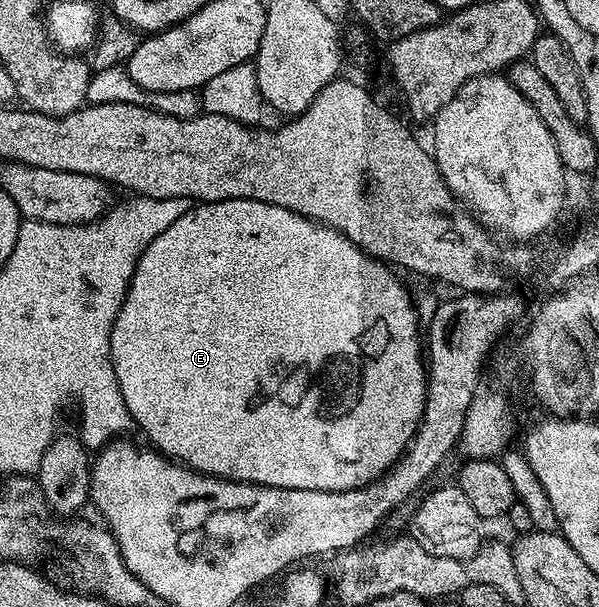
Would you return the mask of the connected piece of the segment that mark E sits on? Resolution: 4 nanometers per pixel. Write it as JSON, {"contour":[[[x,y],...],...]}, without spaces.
{"contour":[[[223,199],[223,200],[222,200],[222,201],[218,201],[218,202],[217,202],[217,203],[202,203],[202,202],[197,202],[197,203],[196,203],[196,204],[195,204],[195,205],[192,205],[192,206],[189,206],[189,208],[188,208],[188,211],[187,211],[187,212],[186,212],[186,213],[182,213],[182,217],[178,217],[178,221],[174,221],[174,225],[170,225],[170,229],[166,229],[166,230],[165,230],[165,231],[163,231],[163,232],[162,232],[162,233],[158,233],[158,237],[154,237],[154,241],[150,241],[150,245],[146,245],[146,249],[145,249],[145,250],[144,250],[144,251],[143,251],[143,252],[142,252],[142,254],[141,254],[141,255],[140,255],[140,259],[139,259],[139,260],[138,260],[138,262],[137,262],[137,263],[136,263],[136,268],[135,268],[135,269],[134,269],[134,273],[133,273],[133,274],[132,274],[132,280],[131,280],[131,281],[130,281],[130,285],[129,285],[129,286],[128,286],[128,292],[127,292],[127,293],[126,293],[126,297],[125,297],[125,298],[124,298],[124,300],[123,300],[123,301],[122,301],[122,305],[121,305],[121,306],[120,306],[120,308],[119,308],[119,309],[118,309],[118,317],[117,317],[117,318],[116,318],[116,320],[115,320],[115,321],[114,321],[114,322],[113,322],[113,323],[112,323],[112,332],[111,332],[111,333],[110,333],[110,353],[111,353],[111,354],[112,354],[112,360],[111,360],[111,365],[112,365],[112,367],[113,367],[113,369],[114,369],[114,374],[115,374],[115,376],[116,376],[116,378],[117,378],[117,381],[118,381],[118,389],[120,389],[120,390],[121,390],[121,393],[122,393],[122,400],[124,400],[124,401],[125,401],[125,412],[127,412],[127,414],[128,414],[128,415],[130,415],[130,414],[132,414],[132,419],[133,419],[133,421],[134,421],[134,422],[136,422],[136,423],[137,423],[137,425],[138,425],[138,426],[140,426],[140,427],[141,427],[141,429],[142,429],[142,430],[144,430],[144,435],[145,435],[145,437],[146,437],[146,438],[148,438],[148,439],[149,439],[149,440],[148,440],[148,439],[145,439],[145,440],[147,440],[147,442],[148,442],[148,443],[149,443],[149,444],[151,444],[151,446],[152,446],[152,447],[153,447],[153,448],[155,448],[155,450],[157,450],[157,451],[159,451],[159,452],[160,452],[160,454],[162,454],[162,455],[167,455],[167,456],[168,456],[168,458],[169,458],[169,459],[171,459],[171,460],[173,460],[173,461],[175,461],[175,462],[177,462],[177,463],[183,463],[183,464],[184,464],[184,466],[185,466],[185,467],[190,467],[190,468],[192,468],[192,470],[193,470],[193,471],[198,471],[198,472],[200,472],[200,474],[202,474],[202,475],[218,475],[218,476],[220,476],[220,478],[221,478],[221,479],[237,479],[237,481],[238,481],[238,482],[239,482],[239,483],[261,483],[261,484],[262,484],[262,485],[266,485],[266,486],[267,486],[267,487],[281,487],[281,488],[282,488],[282,489],[318,489],[318,490],[319,490],[319,491],[349,491],[349,490],[350,490],[350,489],[354,489],[354,488],[355,488],[355,487],[365,487],[365,486],[366,486],[366,484],[367,484],[367,483],[373,483],[373,481],[374,481],[374,480],[375,480],[375,479],[378,479],[378,478],[380,478],[380,476],[381,476],[381,475],[383,475],[383,474],[384,474],[384,472],[386,472],[386,471],[389,471],[389,469],[391,469],[391,468],[392,468],[392,466],[394,466],[394,464],[396,464],[396,462],[397,462],[397,461],[399,461],[399,459],[400,459],[400,457],[401,457],[401,455],[403,455],[403,453],[404,453],[404,448],[405,448],[405,447],[407,447],[407,446],[408,446],[408,442],[409,442],[409,441],[410,441],[410,440],[411,440],[411,439],[412,439],[412,437],[413,437],[413,435],[415,435],[415,433],[416,433],[416,427],[417,427],[417,425],[418,425],[418,424],[419,424],[419,423],[420,423],[420,418],[421,418],[421,417],[422,417],[422,413],[423,413],[423,412],[424,412],[424,400],[425,400],[425,399],[427,399],[427,397],[428,397],[428,380],[427,380],[427,378],[426,378],[426,359],[425,359],[425,356],[424,356],[424,355],[423,355],[423,354],[422,354],[422,324],[421,324],[421,322],[420,322],[420,320],[419,320],[419,319],[418,319],[418,318],[417,318],[417,309],[416,309],[416,307],[415,307],[415,306],[414,306],[414,295],[413,295],[413,292],[412,292],[412,291],[410,291],[410,292],[408,292],[408,291],[407,291],[407,289],[406,289],[406,288],[404,288],[404,283],[403,283],[403,281],[402,281],[402,280],[400,280],[400,279],[399,279],[399,277],[398,277],[398,276],[396,276],[396,275],[395,275],[395,273],[396,273],[396,274],[397,274],[397,272],[396,272],[396,271],[395,271],[395,270],[393,270],[393,268],[392,268],[392,267],[391,267],[391,266],[389,266],[389,264],[387,264],[387,263],[382,263],[382,262],[380,262],[380,260],[378,260],[378,259],[373,259],[373,258],[372,258],[372,256],[370,256],[370,255],[368,255],[368,254],[367,254],[367,253],[365,253],[365,251],[360,251],[360,250],[359,250],[359,249],[358,249],[358,248],[356,248],[356,247],[355,247],[355,245],[354,245],[354,244],[352,244],[352,243],[351,243],[351,241],[350,241],[350,240],[349,240],[349,239],[348,239],[348,238],[346,238],[346,237],[345,237],[345,236],[344,236],[344,235],[343,235],[343,234],[342,234],[342,233],[338,233],[338,232],[337,232],[337,231],[336,231],[336,230],[334,230],[334,229],[333,229],[333,227],[325,227],[325,226],[324,226],[324,224],[322,224],[322,223],[316,223],[316,222],[315,222],[315,221],[314,221],[314,220],[312,220],[312,219],[307,219],[307,218],[306,218],[306,217],[302,217],[302,216],[301,216],[301,215],[299,215],[299,214],[298,214],[298,213],[294,213],[294,212],[293,212],[293,211],[291,211],[291,210],[290,210],[290,209],[282,209],[282,208],[281,208],[281,207],[279,207],[279,206],[278,206],[278,205],[270,205],[270,204],[269,204],[269,203],[263,203],[263,202],[262,202],[262,201],[254,201],[254,200],[253,200],[253,199]]]}

